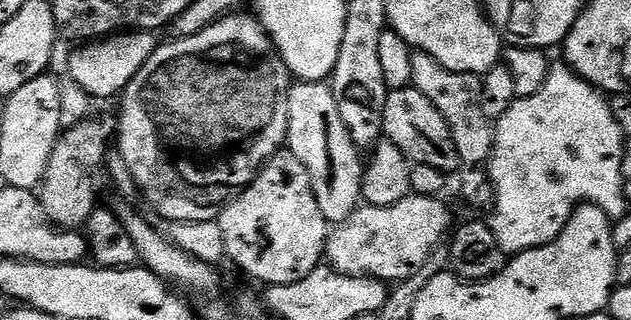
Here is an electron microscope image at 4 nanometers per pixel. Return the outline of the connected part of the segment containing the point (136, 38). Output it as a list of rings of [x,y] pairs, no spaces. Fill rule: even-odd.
[[[131,30],[110,34],[104,38],[90,40],[78,45],[74,54],[68,55],[69,74],[94,99],[113,98],[116,99],[121,91],[135,80],[135,72],[151,60],[151,56],[157,51],[159,38],[156,33],[147,30]]]

